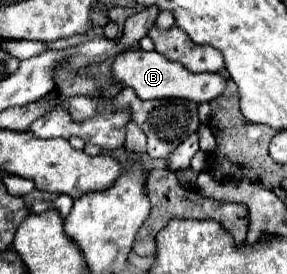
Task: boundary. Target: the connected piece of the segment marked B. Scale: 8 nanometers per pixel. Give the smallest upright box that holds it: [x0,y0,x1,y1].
[112,49,226,103]

